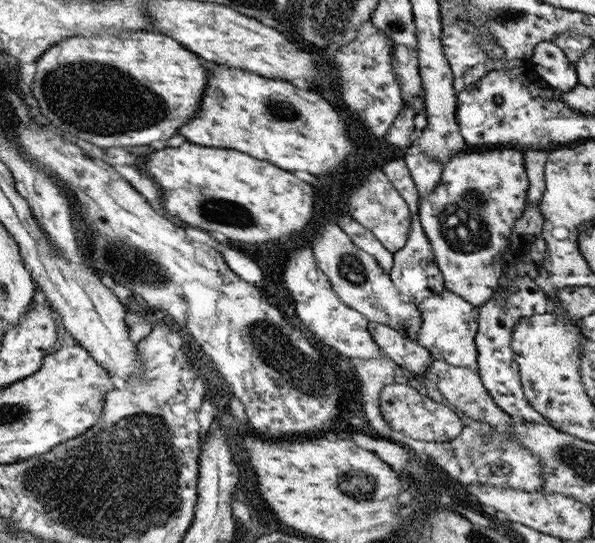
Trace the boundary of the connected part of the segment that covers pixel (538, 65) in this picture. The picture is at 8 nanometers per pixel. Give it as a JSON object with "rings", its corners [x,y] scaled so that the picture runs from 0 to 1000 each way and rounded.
{"rings":[[[911,77],[894,101],[897,136],[908,140],[931,164],[951,169],[973,155],[968,120],[960,118],[929,77]]]}

